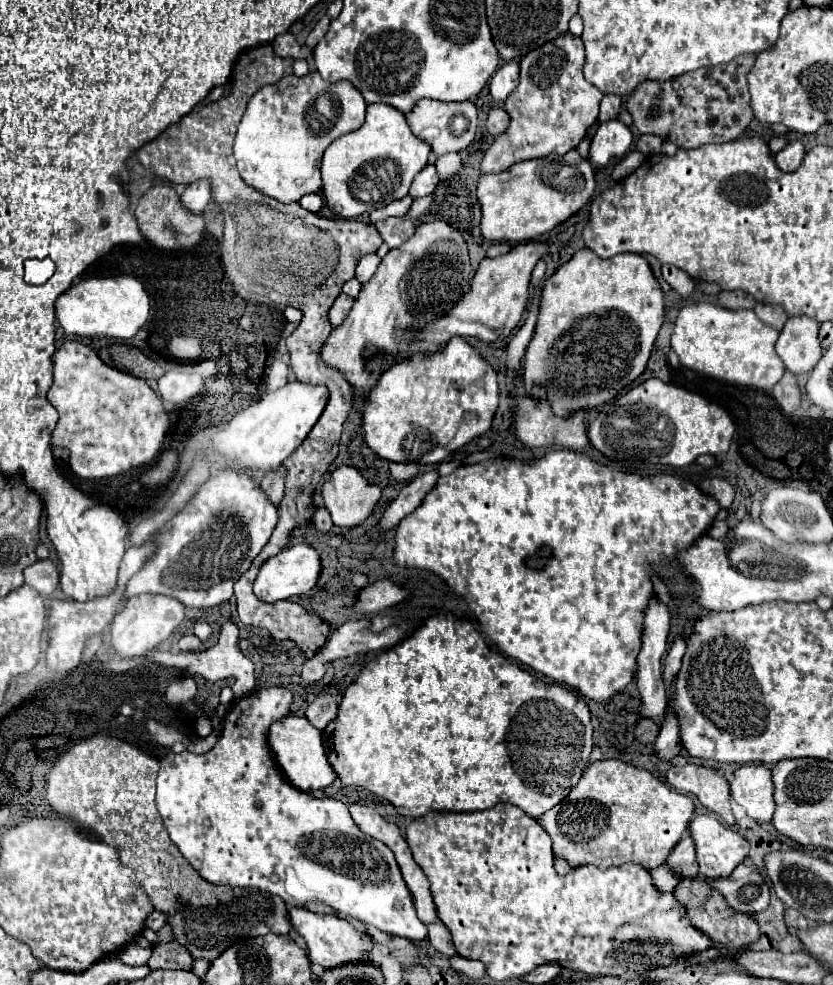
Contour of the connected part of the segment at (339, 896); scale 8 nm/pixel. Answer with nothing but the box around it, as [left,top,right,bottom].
[156,686,428,940]

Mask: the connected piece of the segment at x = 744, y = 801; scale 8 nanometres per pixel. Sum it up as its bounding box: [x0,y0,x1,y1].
[730,764,774,822]

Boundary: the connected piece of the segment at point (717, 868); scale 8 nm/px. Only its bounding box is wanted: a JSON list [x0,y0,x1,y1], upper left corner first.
[688,814,748,878]

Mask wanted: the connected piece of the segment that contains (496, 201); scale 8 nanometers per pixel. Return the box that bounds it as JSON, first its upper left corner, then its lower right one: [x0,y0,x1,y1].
[478,152,594,242]

